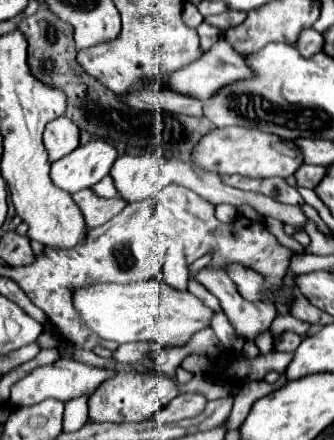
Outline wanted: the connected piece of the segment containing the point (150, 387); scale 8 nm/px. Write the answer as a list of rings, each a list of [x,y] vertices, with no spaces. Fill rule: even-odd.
[[[133,369],[117,371],[115,377],[103,381],[89,399],[89,419],[97,423],[127,423],[127,421],[147,421],[161,407],[165,407],[179,389],[171,377],[153,369]]]

